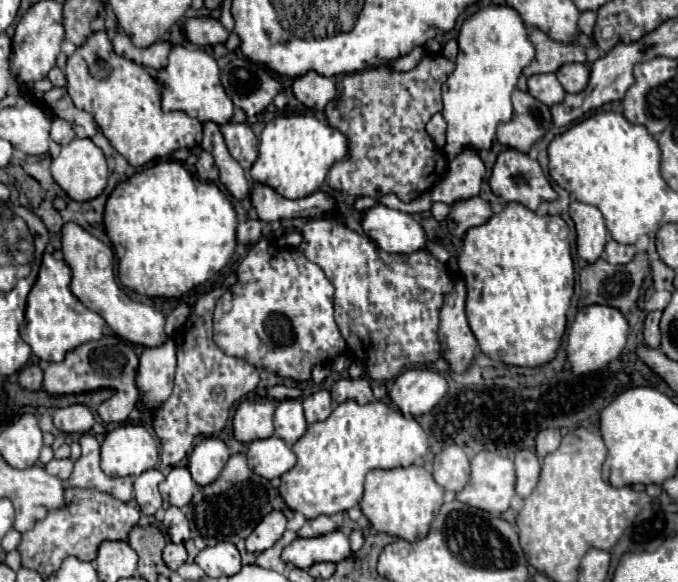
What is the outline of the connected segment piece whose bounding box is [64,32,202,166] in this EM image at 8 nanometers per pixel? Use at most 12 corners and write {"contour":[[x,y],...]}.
{"contour":[[94,32],[66,90],[132,164],[194,148],[202,124],[162,112],[162,82]]}

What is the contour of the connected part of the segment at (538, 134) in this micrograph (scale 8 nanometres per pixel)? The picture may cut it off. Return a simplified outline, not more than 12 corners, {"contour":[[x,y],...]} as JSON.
{"contour":[[514,90],[498,142],[528,152],[552,124],[550,108]]}

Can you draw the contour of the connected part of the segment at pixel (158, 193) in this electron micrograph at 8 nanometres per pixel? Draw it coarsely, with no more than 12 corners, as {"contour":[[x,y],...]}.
{"contour":[[180,162],[122,180],[124,288],[178,298],[232,258],[236,212]]}

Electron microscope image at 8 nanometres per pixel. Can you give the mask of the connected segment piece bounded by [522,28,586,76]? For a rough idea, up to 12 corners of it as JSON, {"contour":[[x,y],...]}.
{"contour":[[528,28],[536,58],[524,76],[556,72],[586,62],[576,44],[560,44],[540,28]]}

